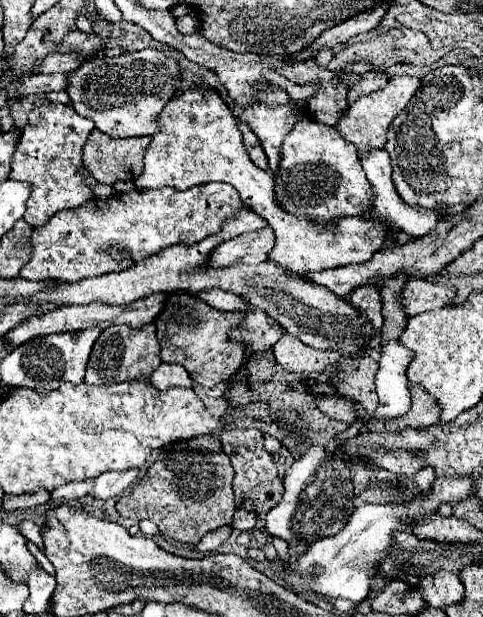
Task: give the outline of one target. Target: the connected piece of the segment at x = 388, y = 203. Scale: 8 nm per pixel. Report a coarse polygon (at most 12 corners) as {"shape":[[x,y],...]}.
{"shape":[[385,149],[369,151],[361,167],[373,185],[379,219],[413,237],[429,235],[447,215],[405,205],[395,191]]}

